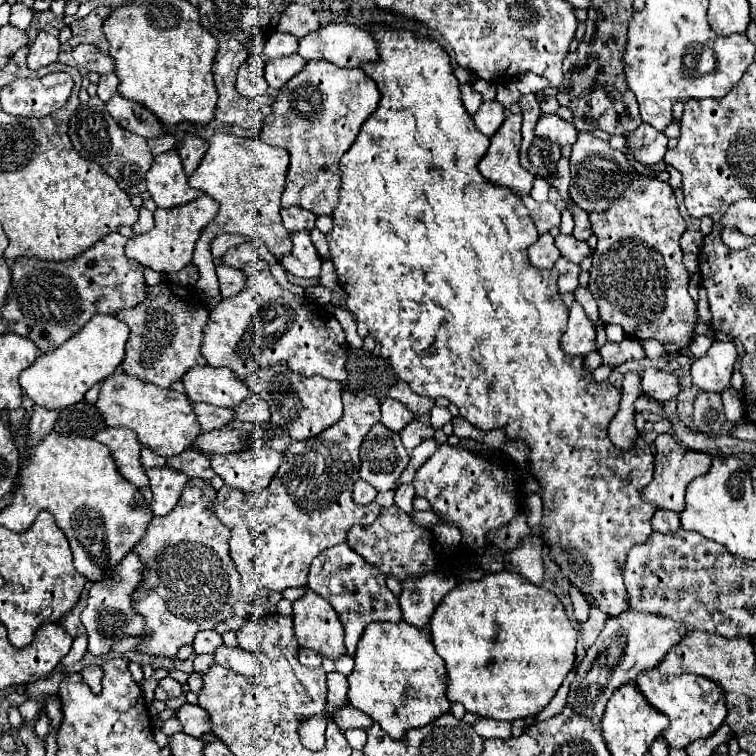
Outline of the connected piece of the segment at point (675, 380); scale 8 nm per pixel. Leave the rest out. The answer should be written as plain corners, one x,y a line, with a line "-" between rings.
648,368
648,370
644,370
644,376
642,376
642,390
646,394
650,394
652,398
666,402
666,400
678,398
680,378
666,370

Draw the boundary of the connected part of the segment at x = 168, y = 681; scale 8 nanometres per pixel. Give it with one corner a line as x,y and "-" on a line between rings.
166,676
166,678
160,680
160,688
168,694
168,698
178,698
178,696
182,696
182,686
180,686
176,680
172,680
170,676

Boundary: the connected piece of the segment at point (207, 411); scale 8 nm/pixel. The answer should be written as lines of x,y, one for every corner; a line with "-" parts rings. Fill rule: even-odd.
192,404
194,408
194,414
200,422
200,428
202,432
210,432
210,430
216,430
216,428
222,428
224,424
228,424
232,420
232,410
230,408
218,408
218,406
210,406
210,404

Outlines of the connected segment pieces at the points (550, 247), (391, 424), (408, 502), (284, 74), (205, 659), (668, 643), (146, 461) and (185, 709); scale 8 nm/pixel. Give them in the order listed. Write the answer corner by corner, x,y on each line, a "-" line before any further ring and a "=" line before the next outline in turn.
542,234
530,248
528,248
528,258
530,264
536,268
552,268
554,262
558,260
560,252
554,244
554,238
550,234
=
386,398
382,402
382,420
380,422
384,426
388,426
390,430
400,432
412,420
414,420
414,414
408,412
408,408
402,402
398,402
394,398
=
404,484
396,490
394,494
394,504
398,508
402,508
404,512
412,512
412,498
414,498
414,486
412,484
=
292,54
292,56
282,56
266,62
266,80
272,90
282,88
294,74
298,74
304,68
306,60
302,56
=
198,654
198,656
194,658
194,670
196,670
198,674
204,674
212,664
214,664
212,654
=
626,610
618,616
606,618
606,624
596,638
596,642
588,648
580,666
576,668
576,678
570,686
566,706
574,708
574,712
582,712
582,716
600,724
604,708
612,692
628,682
634,682
638,674
656,668
662,656
688,632
682,622
674,622
670,618
660,618
656,614
640,614
=
144,448
144,450
142,450
142,464
144,464
144,468
164,466
164,464
166,464
166,458
164,458
164,456
158,456
158,454
154,454
154,452
150,452
150,448
=
184,704
176,710
176,718
182,724
182,730
194,738
202,738
204,734
212,732
210,716
206,716
206,710
198,704

